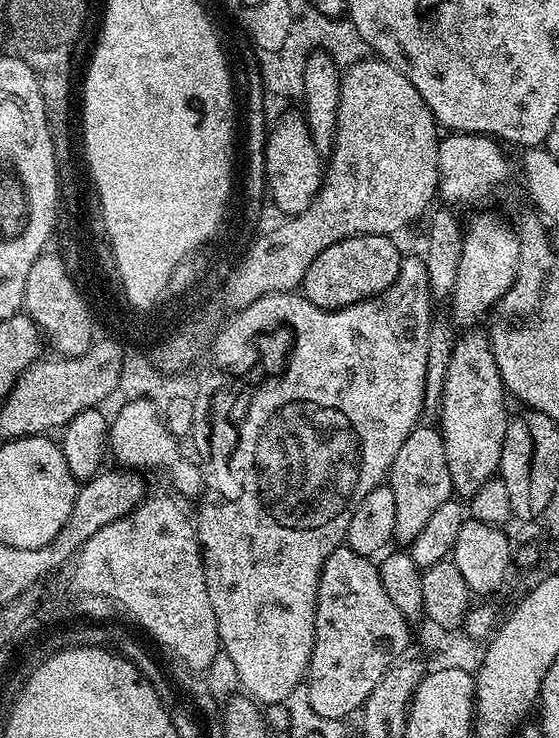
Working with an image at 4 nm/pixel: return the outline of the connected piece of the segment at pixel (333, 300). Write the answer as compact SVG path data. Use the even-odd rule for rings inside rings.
M347 236L334 246L326 246L306 270L302 295L314 306L345 308L382 294L400 273L402 251L394 241L392 236Z

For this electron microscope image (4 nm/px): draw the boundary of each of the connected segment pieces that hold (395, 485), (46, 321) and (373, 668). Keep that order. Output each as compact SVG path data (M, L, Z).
M416 427L402 442L402 450L394 458L391 470L388 471L386 483L394 494L394 537L401 540L401 545L408 546L414 538L422 531L422 526L426 526L426 521L434 515L434 510L442 506L442 502L453 499L452 483L450 482L450 466L446 466L446 446L442 442L439 431L435 427Z
M48 250L37 258L34 266L30 266L30 274L26 274L23 311L38 325L43 339L47 343L49 340L60 351L57 353L64 358L81 356L94 343L94 338L88 335L89 319L80 299L81 288L67 272L63 256Z
M341 546L322 566L306 702L329 722L344 720L351 712L359 713L371 691L414 640L413 633L408 633L410 621L390 602L390 594L382 590L379 567L372 563L369 557Z

